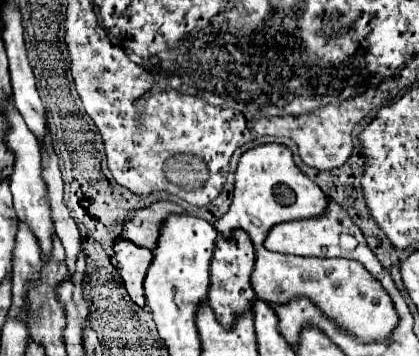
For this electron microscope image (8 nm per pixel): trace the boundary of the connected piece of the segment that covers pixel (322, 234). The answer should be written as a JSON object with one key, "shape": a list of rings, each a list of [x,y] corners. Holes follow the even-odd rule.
{"shape":[[[330,200],[328,212],[326,212],[324,216],[320,216],[320,218],[312,218],[312,220],[294,220],[294,222],[276,224],[276,226],[270,230],[270,234],[268,234],[266,242],[264,242],[264,246],[266,246],[266,250],[272,250],[272,252],[282,252],[282,254],[326,256],[326,250],[324,250],[326,242],[338,242],[338,244],[340,244],[340,240],[338,240],[340,232],[346,232],[346,234],[348,234],[348,236],[352,236],[352,238],[364,238],[362,230],[354,224],[354,220],[352,220],[352,218],[348,218],[346,210],[342,210],[336,202],[332,202],[332,200]],[[334,236],[336,236],[336,240],[328,240],[328,238],[334,238]]]}

